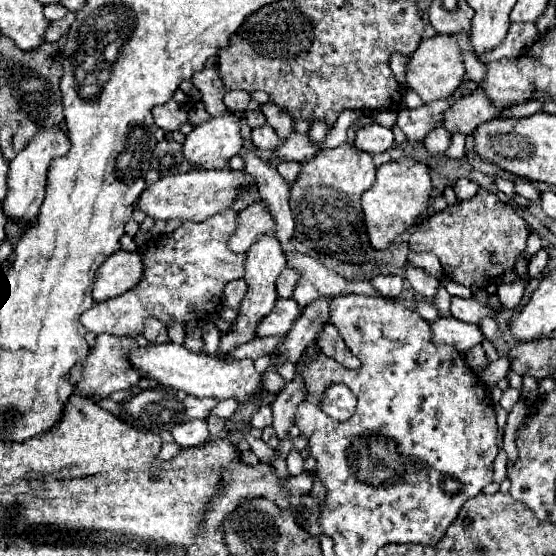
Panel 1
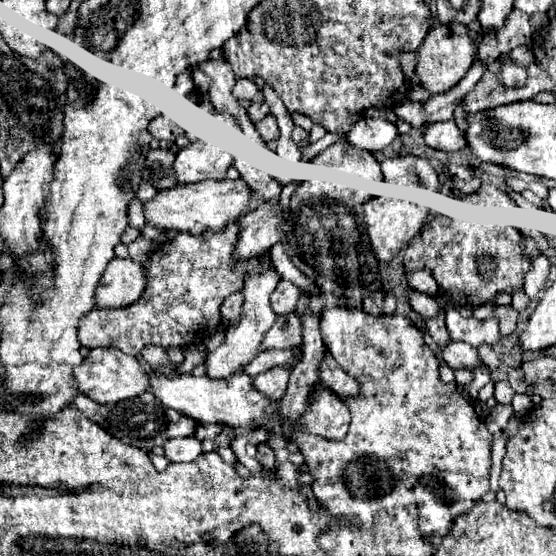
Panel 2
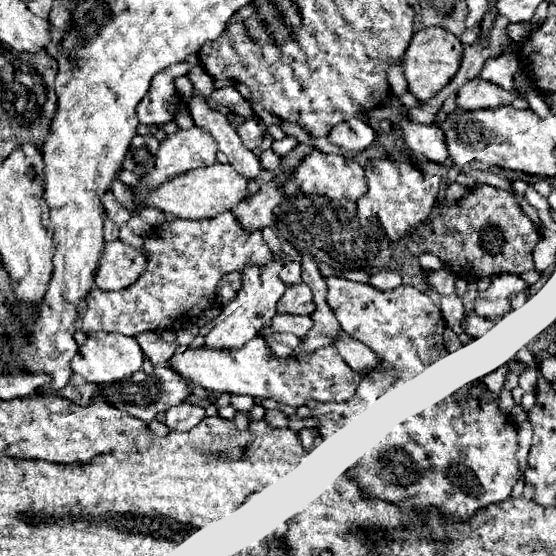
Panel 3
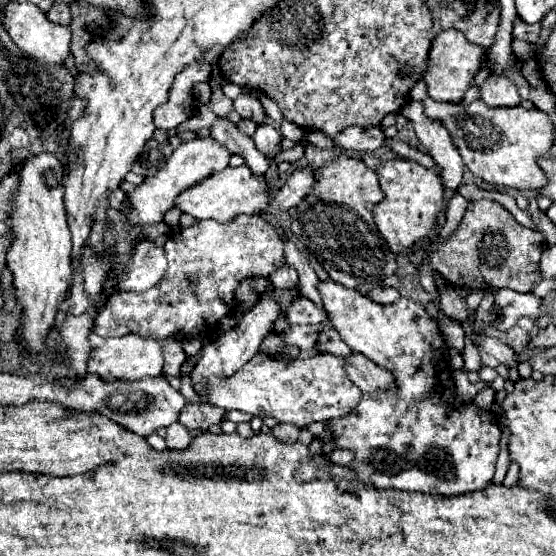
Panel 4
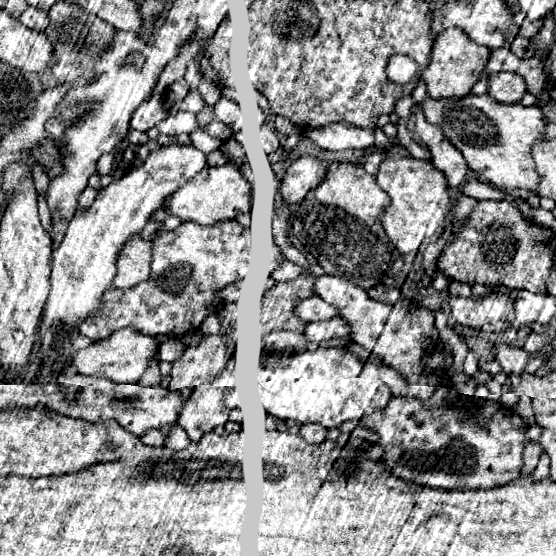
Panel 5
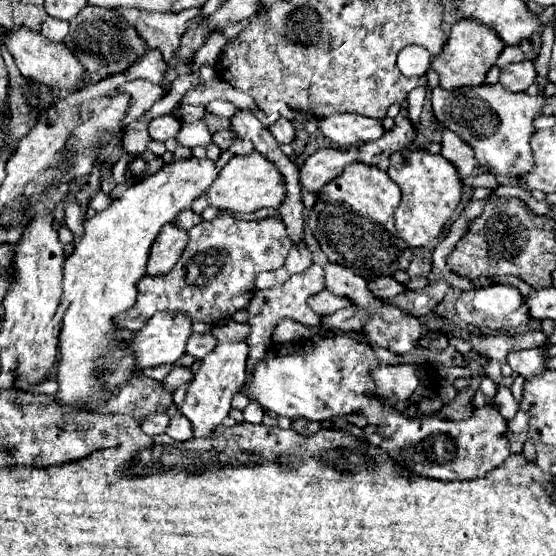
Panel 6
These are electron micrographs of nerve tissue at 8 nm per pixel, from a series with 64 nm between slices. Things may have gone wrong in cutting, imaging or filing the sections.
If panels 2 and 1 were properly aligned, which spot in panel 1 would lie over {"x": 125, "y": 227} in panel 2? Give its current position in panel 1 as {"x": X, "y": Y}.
{"x": 129, "y": 216}

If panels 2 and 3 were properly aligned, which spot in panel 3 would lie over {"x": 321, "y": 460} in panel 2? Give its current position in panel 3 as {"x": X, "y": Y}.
{"x": 326, "y": 424}

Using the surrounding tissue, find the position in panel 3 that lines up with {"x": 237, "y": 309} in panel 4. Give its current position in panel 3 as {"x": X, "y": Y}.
{"x": 220, "y": 304}

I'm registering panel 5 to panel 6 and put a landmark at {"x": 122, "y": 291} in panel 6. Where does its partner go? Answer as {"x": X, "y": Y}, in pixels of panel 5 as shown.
{"x": 95, "y": 300}

